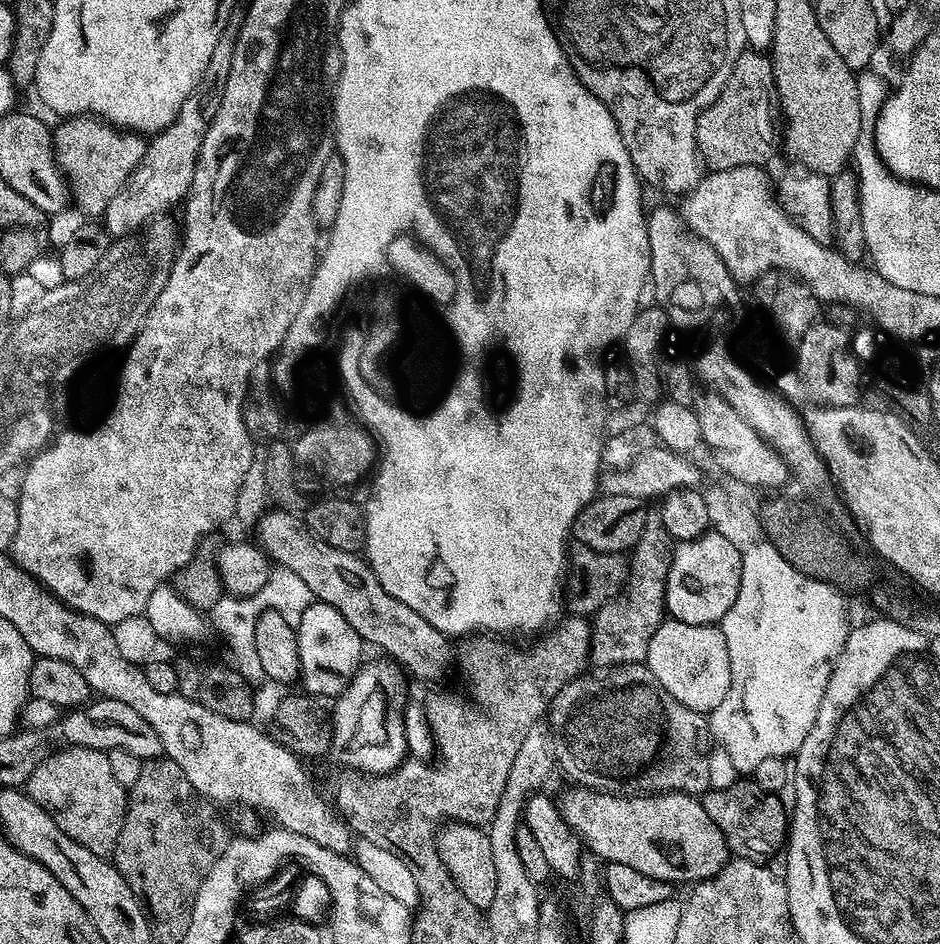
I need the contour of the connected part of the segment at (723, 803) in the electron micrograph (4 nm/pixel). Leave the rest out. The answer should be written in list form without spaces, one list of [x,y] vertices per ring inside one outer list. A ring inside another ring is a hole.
[[[740,778],[737,784],[715,788],[703,797],[702,803],[714,826],[722,830],[733,857],[764,862],[785,847],[790,831],[790,813],[783,808],[777,793],[767,792],[752,778]]]

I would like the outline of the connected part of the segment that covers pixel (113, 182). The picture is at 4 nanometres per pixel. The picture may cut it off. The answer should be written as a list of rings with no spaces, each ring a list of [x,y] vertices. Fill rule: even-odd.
[[[108,122],[101,123],[101,125],[100,132],[92,124],[76,124],[73,128],[66,129],[64,132],[64,149],[61,152],[59,149],[58,152],[58,160],[62,165],[63,171],[66,173],[67,179],[70,181],[71,191],[74,193],[74,196],[74,191],[76,191],[76,196],[80,199],[81,206],[90,215],[96,217],[99,217],[103,213],[108,203],[128,183],[129,176],[136,171],[138,165],[143,161],[144,149],[146,147],[146,140],[143,140],[143,138],[145,139],[143,135],[125,134],[119,127],[113,126]]]

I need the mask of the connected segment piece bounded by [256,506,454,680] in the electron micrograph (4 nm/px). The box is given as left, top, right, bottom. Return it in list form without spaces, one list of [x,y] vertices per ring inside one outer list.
[[[276,506],[273,512],[265,511],[259,517],[260,525],[256,528],[257,534],[260,535],[258,544],[273,561],[298,574],[299,578],[310,586],[310,590],[319,603],[334,606],[334,610],[338,610],[338,614],[342,614],[342,618],[346,618],[346,622],[354,626],[354,630],[365,645],[372,647],[373,644],[374,647],[381,648],[384,651],[381,653],[395,660],[410,676],[412,674],[420,680],[440,680],[451,668],[453,671],[454,644],[449,637],[434,626],[430,626],[430,622],[426,622],[426,618],[422,618],[418,610],[410,610],[406,602],[398,602],[398,598],[386,594],[386,590],[382,590],[382,582],[378,582],[378,578],[368,567],[367,559],[363,555],[338,550],[338,546],[330,546],[330,542],[314,535],[307,523],[301,517],[299,520],[292,512],[295,511],[284,506]]]

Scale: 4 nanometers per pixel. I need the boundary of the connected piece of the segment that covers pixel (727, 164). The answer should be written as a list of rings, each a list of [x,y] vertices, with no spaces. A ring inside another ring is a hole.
[[[760,50],[741,52],[716,101],[708,105],[696,118],[696,146],[701,157],[707,163],[709,160],[713,164],[711,167],[716,170],[763,165],[763,160],[770,159],[772,151],[776,148],[775,116],[778,116],[778,112],[774,105],[777,100],[776,79],[772,73],[771,59]]]

